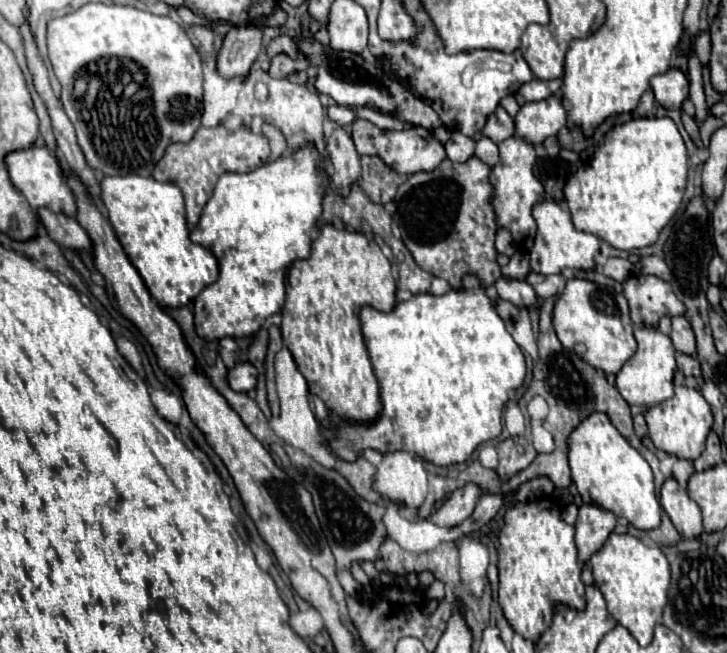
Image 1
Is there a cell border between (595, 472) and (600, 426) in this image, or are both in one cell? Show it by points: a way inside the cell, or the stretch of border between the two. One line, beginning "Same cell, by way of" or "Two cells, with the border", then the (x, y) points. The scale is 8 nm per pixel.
Same cell, by way of (593, 456)

